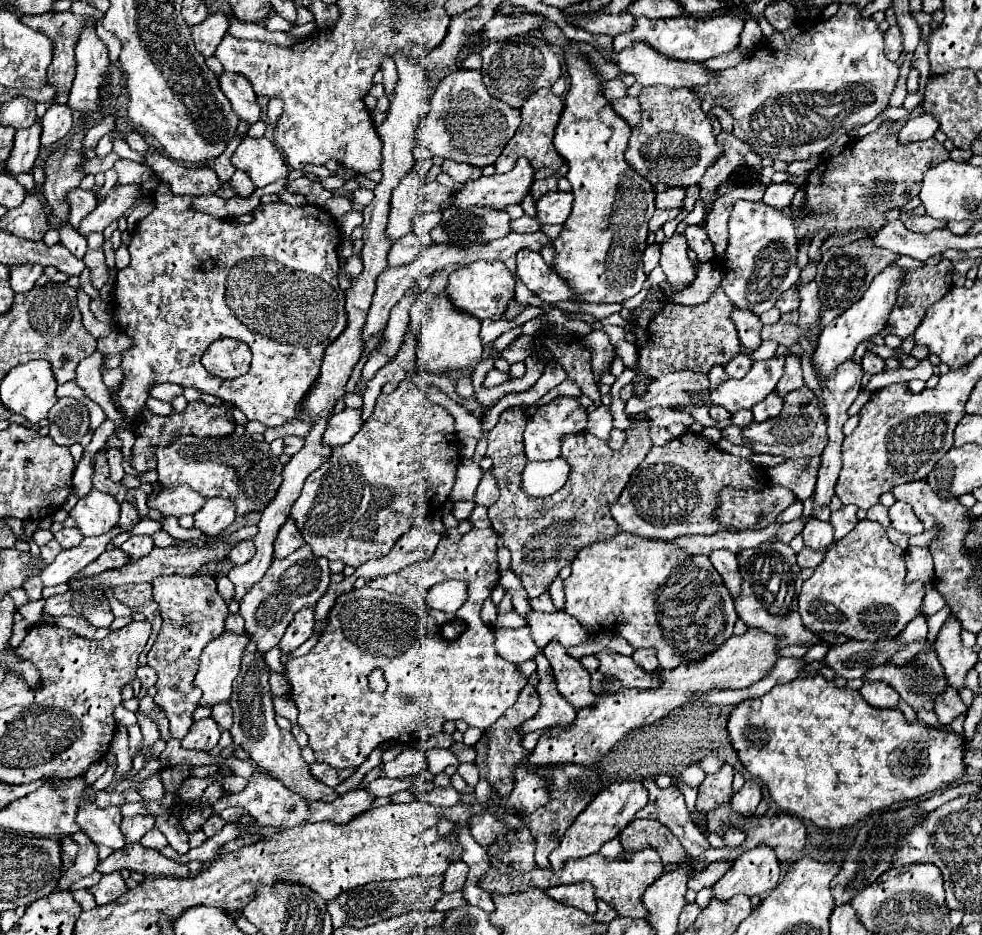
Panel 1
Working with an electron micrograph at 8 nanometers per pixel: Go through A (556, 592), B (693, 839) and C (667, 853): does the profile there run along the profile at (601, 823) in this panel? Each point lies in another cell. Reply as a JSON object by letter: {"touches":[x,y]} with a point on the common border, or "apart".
{"A":"apart","B":{"touches":[647,799]},"C":{"touches":[625,826]}}

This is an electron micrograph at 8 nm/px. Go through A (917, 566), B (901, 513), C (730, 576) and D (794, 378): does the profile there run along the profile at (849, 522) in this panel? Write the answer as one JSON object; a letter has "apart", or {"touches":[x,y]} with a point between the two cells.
{"A":"apart","B":"apart","C":"apart","D":"apart"}

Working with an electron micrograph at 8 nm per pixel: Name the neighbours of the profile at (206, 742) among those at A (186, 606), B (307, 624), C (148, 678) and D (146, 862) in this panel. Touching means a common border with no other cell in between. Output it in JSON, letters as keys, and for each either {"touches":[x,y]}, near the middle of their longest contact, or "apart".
{"A":{"touches":[187,731]},"B":"apart","C":"apart","D":"apart"}

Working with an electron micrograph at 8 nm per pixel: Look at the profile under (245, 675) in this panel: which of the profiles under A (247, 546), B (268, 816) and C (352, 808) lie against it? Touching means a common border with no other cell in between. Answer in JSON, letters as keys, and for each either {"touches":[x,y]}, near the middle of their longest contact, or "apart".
{"A":"apart","B":{"touches":[283,783]},"C":{"touches":[323,801]}}

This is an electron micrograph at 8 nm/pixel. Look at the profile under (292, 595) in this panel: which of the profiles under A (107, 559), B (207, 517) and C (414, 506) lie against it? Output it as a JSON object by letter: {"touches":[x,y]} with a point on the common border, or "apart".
{"A":"apart","B":"apart","C":{"touches":[315,554]}}

